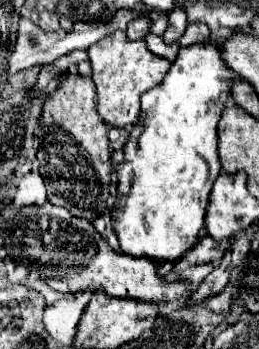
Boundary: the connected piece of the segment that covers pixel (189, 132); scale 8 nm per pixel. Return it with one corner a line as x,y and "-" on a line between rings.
207,40
183,46
165,80
141,96
139,122
131,128
129,140
123,148
125,162
117,166
117,200
111,212
121,252
131,256
149,256
155,260
177,260
193,248
199,230
205,226
211,186
221,174
217,124
233,86
233,72
221,58
219,44
221,42
217,40

